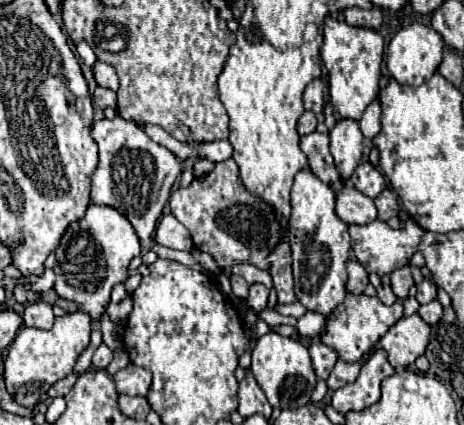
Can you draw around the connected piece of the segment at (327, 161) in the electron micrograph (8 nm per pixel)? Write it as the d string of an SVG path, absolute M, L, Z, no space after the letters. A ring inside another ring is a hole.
M318 131L300 137L300 149L306 153L312 173L320 181L326 181L326 185L330 185L338 193L338 189L342 189L342 181L336 171L334 159L330 155L328 143L330 143L330 137L326 133L318 133Z

